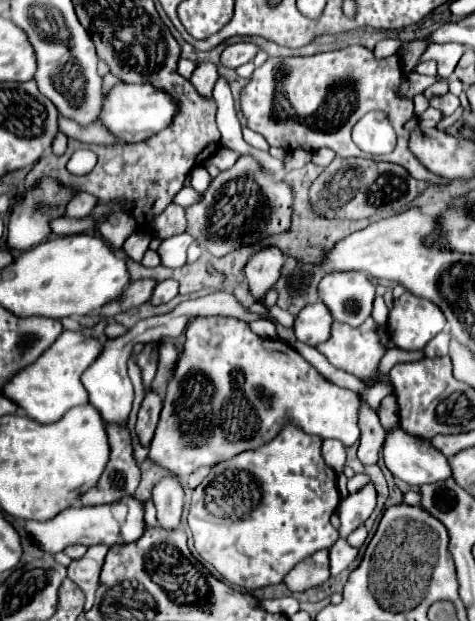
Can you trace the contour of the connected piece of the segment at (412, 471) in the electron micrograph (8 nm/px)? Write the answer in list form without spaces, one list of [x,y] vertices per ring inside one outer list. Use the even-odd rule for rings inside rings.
[[[395,429],[395,431],[387,433],[385,445],[383,445],[383,457],[385,457],[387,469],[395,477],[399,477],[405,483],[409,483],[411,487],[421,487],[421,485],[429,485],[429,483],[451,479],[449,459],[439,449],[433,449],[433,445],[429,441],[419,439],[419,437],[411,437],[403,429]]]

